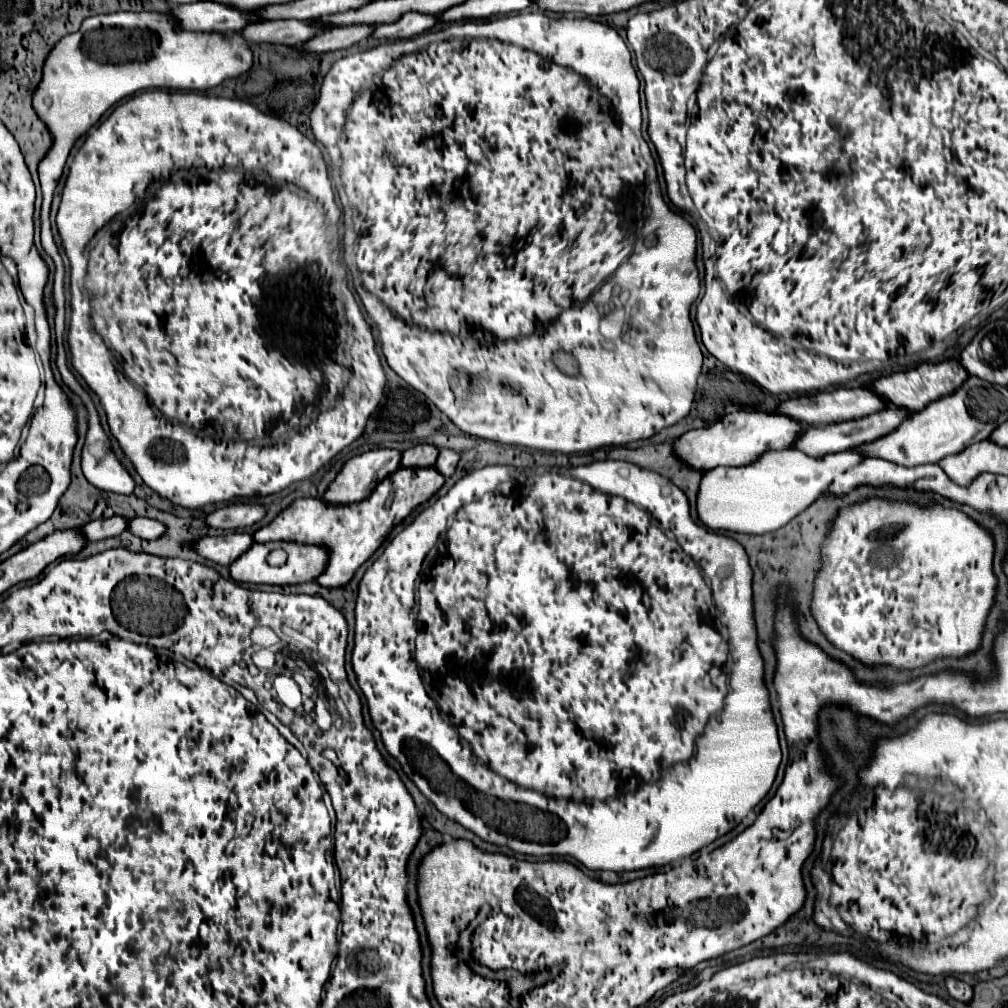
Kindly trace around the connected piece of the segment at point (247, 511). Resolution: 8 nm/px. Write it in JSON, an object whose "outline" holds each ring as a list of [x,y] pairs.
{"outline":[[[229,504],[211,512],[205,522],[215,530],[239,530],[257,524],[265,516],[265,508],[257,504]]]}

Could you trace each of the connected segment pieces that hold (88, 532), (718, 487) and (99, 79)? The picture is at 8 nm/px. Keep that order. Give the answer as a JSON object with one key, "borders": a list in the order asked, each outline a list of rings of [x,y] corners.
{"borders":[[[[113,516],[107,520],[91,520],[79,528],[79,532],[87,538],[87,542],[97,542],[97,540],[119,536],[123,530],[127,530],[127,520],[121,516]]],[[[795,448],[767,450],[763,458],[739,468],[713,468],[703,474],[697,492],[697,518],[711,530],[743,534],[767,534],[783,528],[797,514],[807,510],[837,474],[843,474],[863,458],[855,450],[811,458]]],[[[115,12],[115,14],[99,14],[99,16],[91,16],[87,20],[83,20],[81,28],[77,32],[71,32],[67,36],[63,36],[63,40],[59,40],[55,44],[55,48],[51,48],[51,52],[47,54],[47,60],[43,64],[43,76],[33,92],[33,108],[35,108],[35,114],[47,124],[49,132],[51,132],[51,138],[53,138],[53,144],[51,144],[51,152],[47,152],[47,156],[39,162],[39,180],[41,180],[41,190],[43,190],[43,208],[41,208],[40,220],[41,220],[41,246],[43,250],[49,254],[51,260],[55,264],[55,273],[53,276],[53,294],[51,294],[51,300],[53,300],[53,306],[55,306],[55,314],[53,314],[53,320],[55,320],[55,336],[57,336],[57,356],[55,356],[55,362],[57,362],[57,368],[59,368],[59,374],[61,374],[61,380],[65,382],[67,388],[71,388],[73,394],[77,394],[85,408],[87,408],[87,414],[89,414],[89,428],[87,428],[87,438],[85,438],[85,446],[81,450],[81,468],[83,468],[83,474],[85,478],[99,490],[105,490],[105,492],[115,492],[115,494],[133,494],[133,488],[135,488],[135,482],[131,478],[131,474],[125,470],[125,466],[117,460],[117,456],[111,452],[109,448],[109,438],[107,434],[103,432],[101,428],[101,422],[99,422],[99,414],[91,402],[91,396],[89,392],[79,384],[79,380],[75,378],[75,374],[71,372],[69,368],[69,362],[67,362],[67,347],[65,347],[64,336],[66,334],[66,310],[65,310],[65,294],[64,294],[64,276],[65,268],[59,252],[57,252],[57,246],[55,246],[55,240],[53,240],[53,234],[51,234],[51,224],[49,224],[49,208],[51,208],[51,198],[53,198],[53,192],[57,188],[57,182],[63,174],[63,168],[65,168],[65,162],[67,162],[67,156],[73,148],[73,144],[113,106],[117,104],[119,100],[127,98],[127,96],[133,96],[141,90],[147,90],[147,88],[165,88],[165,90],[207,90],[207,88],[213,88],[217,84],[221,84],[223,80],[227,78],[235,78],[235,76],[241,76],[243,72],[247,72],[253,64],[251,60],[251,50],[247,46],[247,42],[239,36],[239,34],[233,34],[233,36],[225,36],[225,34],[217,34],[217,32],[175,32],[173,30],[173,18],[167,16],[167,14],[157,14],[157,12]]]]}

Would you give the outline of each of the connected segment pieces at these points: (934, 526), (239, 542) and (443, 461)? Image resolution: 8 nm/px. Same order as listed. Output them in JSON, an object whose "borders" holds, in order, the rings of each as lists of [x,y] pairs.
{"borders":[[[[863,500],[849,508],[843,508],[835,518],[831,532],[823,544],[823,568],[815,580],[813,592],[813,614],[817,624],[821,626],[823,634],[841,650],[855,656],[865,664],[893,664],[897,668],[917,668],[925,666],[927,662],[941,657],[959,658],[971,650],[979,648],[981,632],[989,608],[993,604],[993,594],[997,586],[997,578],[993,576],[993,538],[981,526],[977,526],[969,516],[959,512],[957,508],[921,508],[915,504],[905,502],[887,502],[887,500]]],[[[227,532],[221,536],[203,536],[191,544],[201,558],[211,560],[221,566],[229,566],[239,554],[243,554],[253,544],[251,534],[247,532]]],[[[439,450],[437,462],[435,462],[435,470],[441,472],[445,478],[449,478],[455,472],[455,466],[459,462],[459,454],[455,450]]]]}

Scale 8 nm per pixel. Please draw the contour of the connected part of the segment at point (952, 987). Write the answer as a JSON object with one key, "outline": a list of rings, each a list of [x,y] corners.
{"outline":[[[949,976],[944,981],[949,994],[962,1002],[969,1002],[973,997],[973,988],[958,978]]]}

